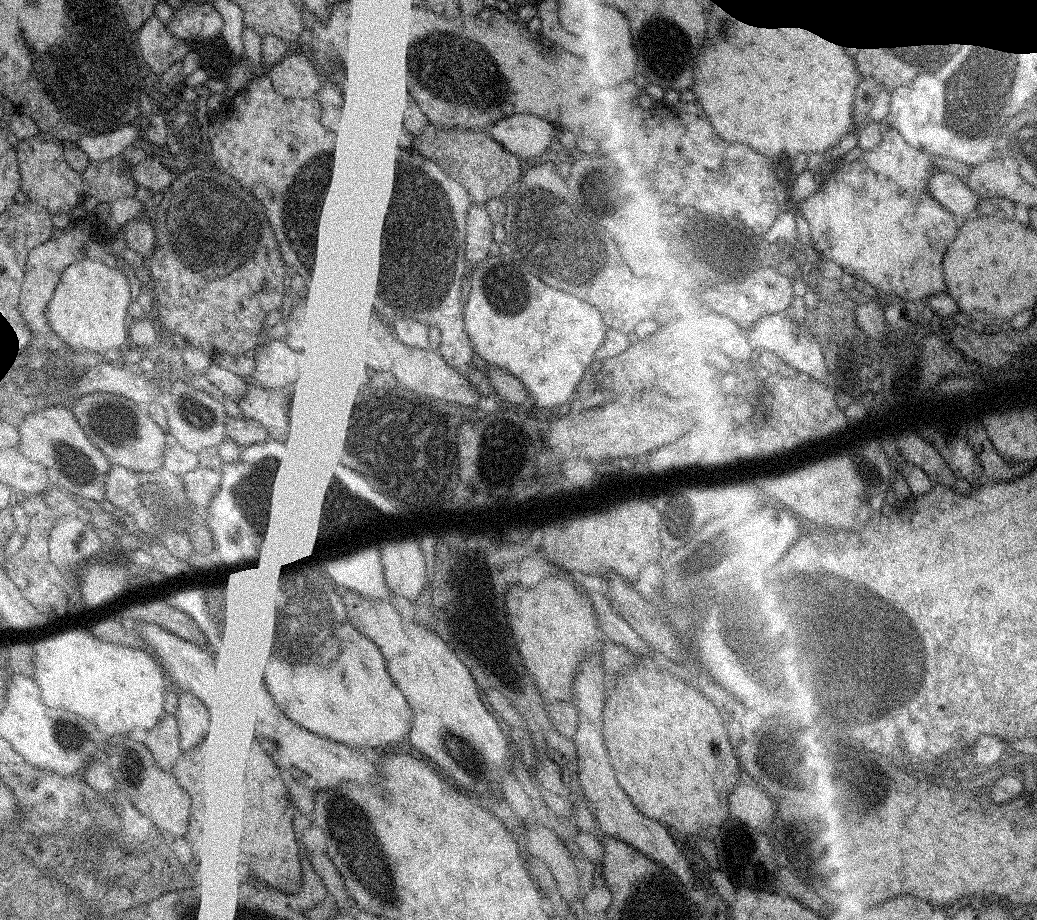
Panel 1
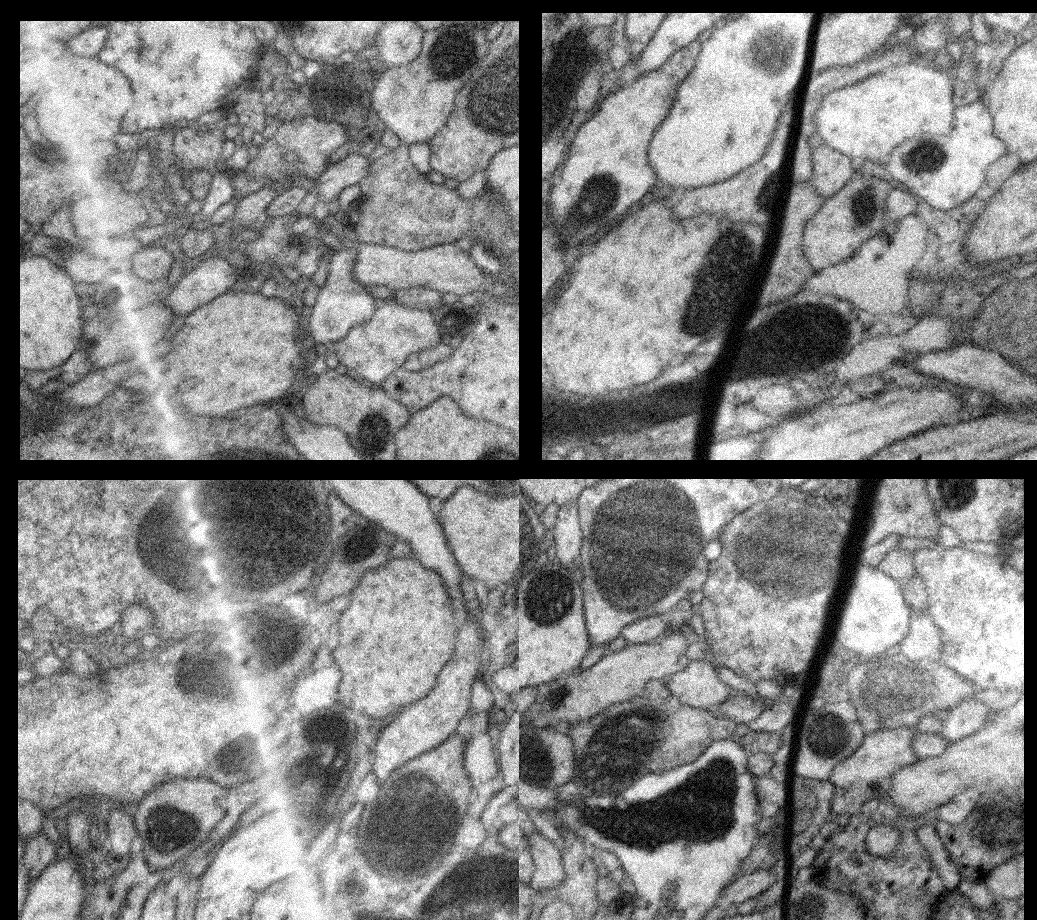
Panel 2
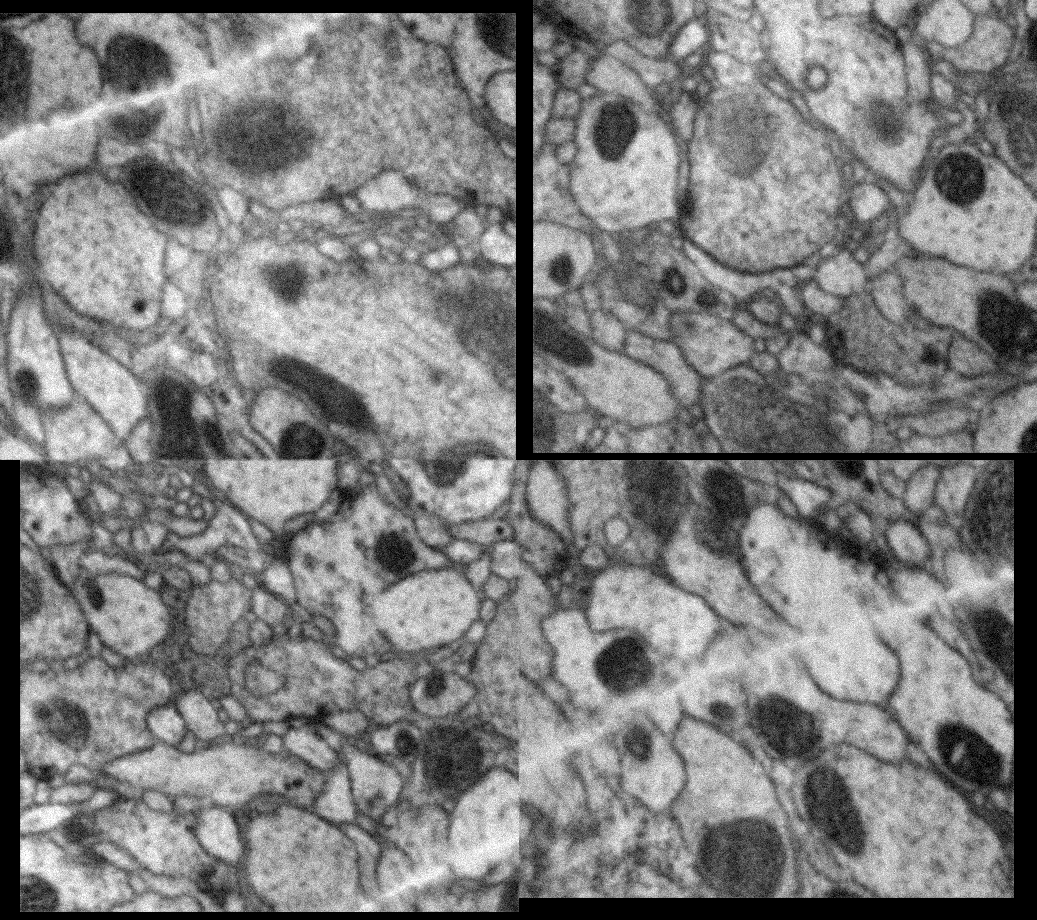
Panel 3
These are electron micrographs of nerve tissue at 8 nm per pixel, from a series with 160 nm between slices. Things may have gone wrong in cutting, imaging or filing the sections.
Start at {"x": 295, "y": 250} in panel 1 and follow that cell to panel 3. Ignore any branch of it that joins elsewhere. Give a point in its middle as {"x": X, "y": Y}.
{"x": 866, "y": 104}

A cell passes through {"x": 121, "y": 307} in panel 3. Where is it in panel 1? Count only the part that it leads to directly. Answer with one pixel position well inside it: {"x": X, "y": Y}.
{"x": 667, "y": 747}

